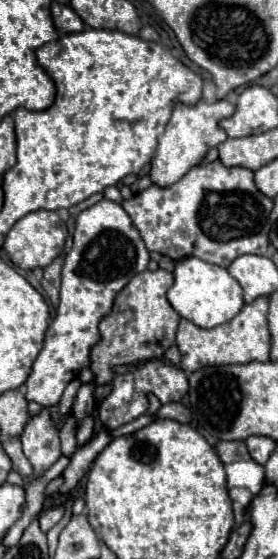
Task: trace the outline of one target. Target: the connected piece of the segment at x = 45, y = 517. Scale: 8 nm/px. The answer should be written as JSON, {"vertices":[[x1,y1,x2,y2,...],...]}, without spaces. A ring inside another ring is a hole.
{"vertices":[[60,505,42,511,42,513,40,513,40,519,38,519,42,531,48,533,48,531,50,531,50,529,52,529,60,519,62,519,62,515,64,515,64,507,60,507]]}

